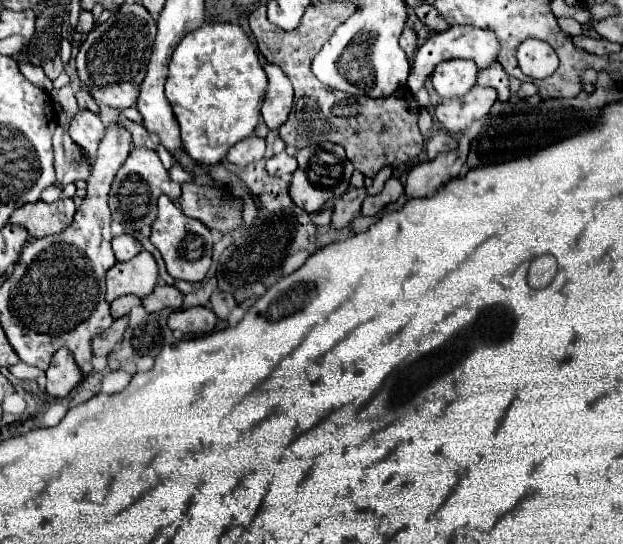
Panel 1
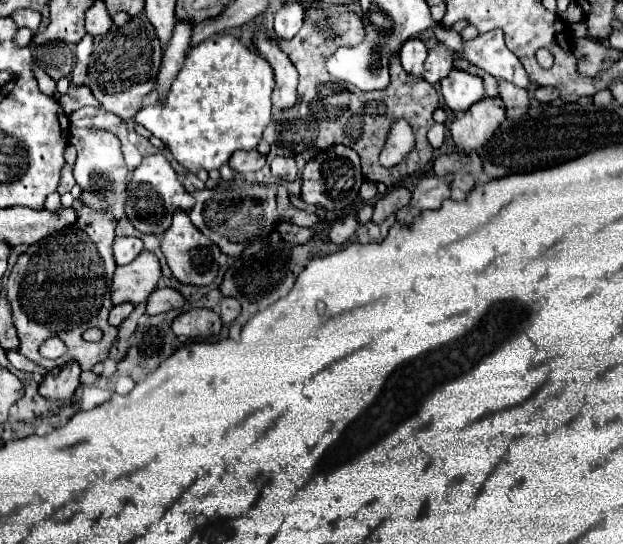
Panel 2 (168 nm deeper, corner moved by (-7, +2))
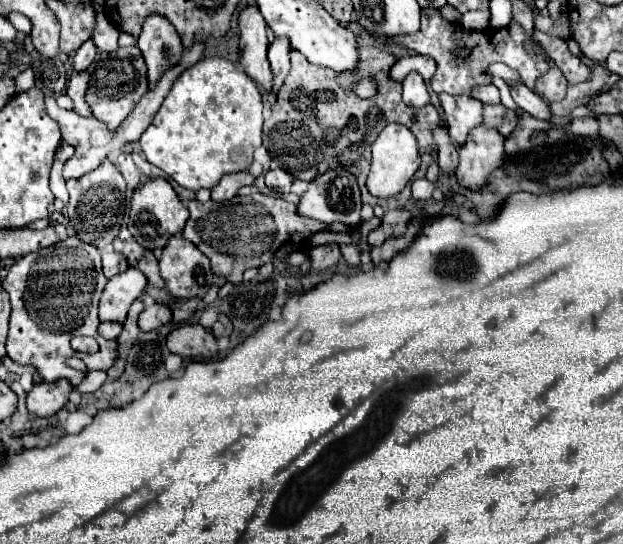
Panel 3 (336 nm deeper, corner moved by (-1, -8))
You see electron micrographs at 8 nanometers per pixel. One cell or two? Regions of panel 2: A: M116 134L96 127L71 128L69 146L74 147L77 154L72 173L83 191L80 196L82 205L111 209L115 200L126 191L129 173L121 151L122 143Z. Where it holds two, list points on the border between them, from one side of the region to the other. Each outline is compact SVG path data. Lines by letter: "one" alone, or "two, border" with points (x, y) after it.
A: one

